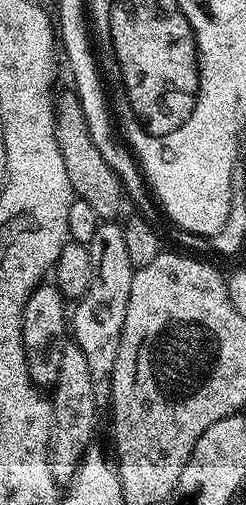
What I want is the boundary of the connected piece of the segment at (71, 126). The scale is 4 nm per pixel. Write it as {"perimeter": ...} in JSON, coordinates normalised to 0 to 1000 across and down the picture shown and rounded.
{"perimeter":[[[297,178],[240,180],[220,190],[220,255],[228,281],[244,289],[244,305],[260,313],[260,329],[276,337],[276,360],[313,394],[358,400],[374,416],[390,416],[402,438],[447,440],[496,412],[504,374],[488,352],[423,321],[423,305],[407,305],[390,281],[374,281],[374,265],[358,257],[358,242],[341,234],[341,214],[321,184]]]}

